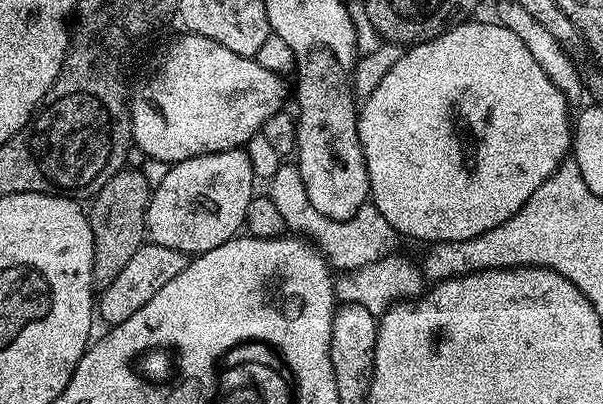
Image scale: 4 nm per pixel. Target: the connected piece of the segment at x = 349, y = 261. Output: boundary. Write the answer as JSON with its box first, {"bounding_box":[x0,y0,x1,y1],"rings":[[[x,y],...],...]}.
{"bounding_box":[268,163,398,271],"rings":[[[292,163],[282,165],[284,166],[275,173],[272,179],[272,185],[268,189],[269,196],[279,208],[287,228],[314,242],[323,256],[330,260],[333,268],[340,271],[354,270],[376,262],[395,250],[394,245],[398,240],[398,234],[374,204],[361,205],[356,215],[349,217],[347,221],[328,219],[312,206],[312,201],[308,199],[308,193],[304,190],[303,179],[300,178],[297,166]]]}

